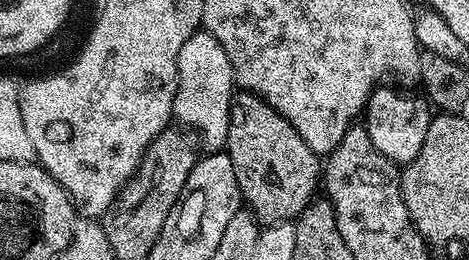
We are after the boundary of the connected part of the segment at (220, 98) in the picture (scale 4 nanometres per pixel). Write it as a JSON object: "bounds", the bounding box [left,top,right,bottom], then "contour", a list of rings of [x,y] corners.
{"bounds":[174,28,236,151],"contour":[[[202,28],[196,30],[193,36],[189,36],[189,40],[185,40],[181,48],[174,121],[192,131],[200,130],[208,151],[222,151],[227,144],[231,99],[236,90],[235,73],[229,64],[229,56],[225,48],[221,48],[217,36]]]}

